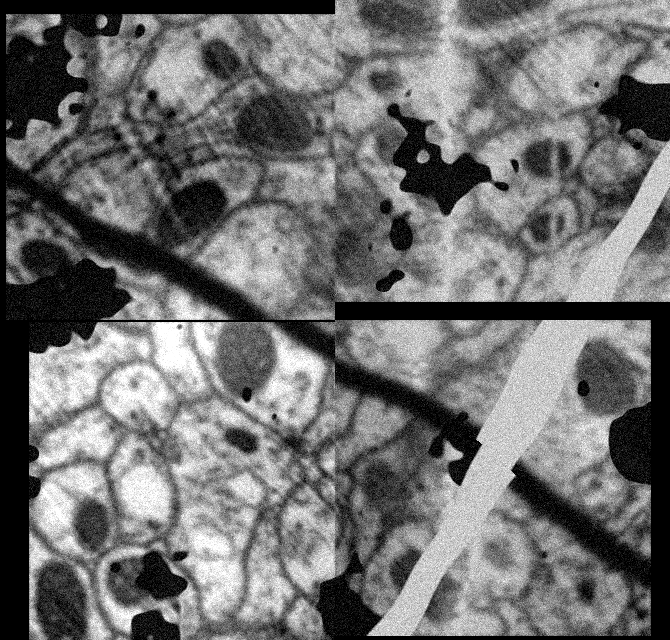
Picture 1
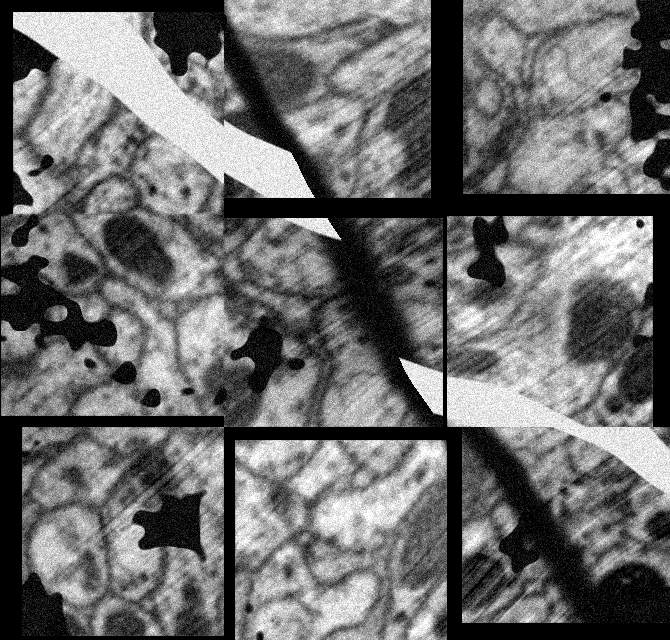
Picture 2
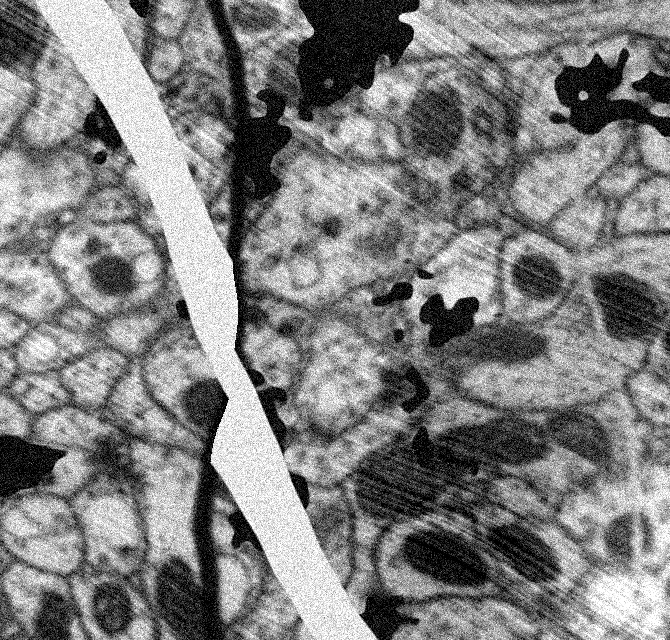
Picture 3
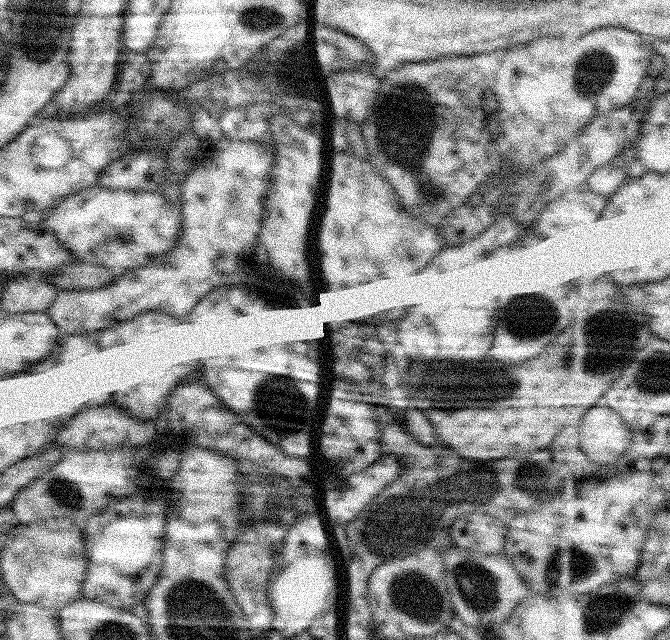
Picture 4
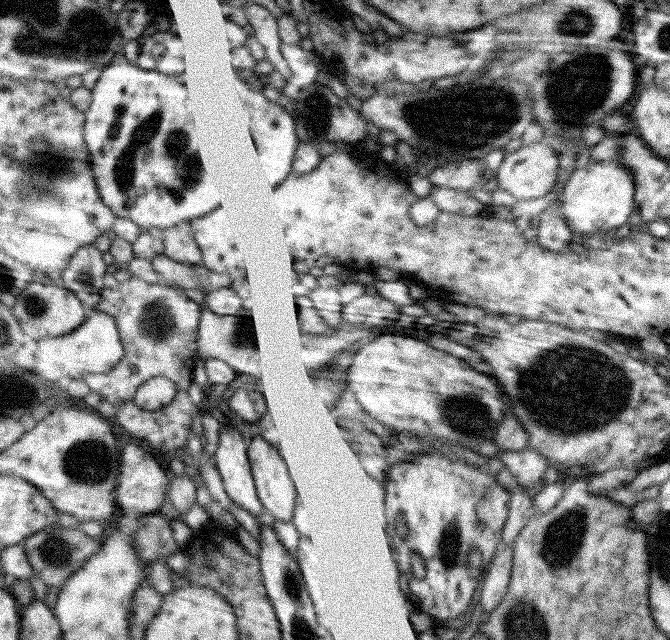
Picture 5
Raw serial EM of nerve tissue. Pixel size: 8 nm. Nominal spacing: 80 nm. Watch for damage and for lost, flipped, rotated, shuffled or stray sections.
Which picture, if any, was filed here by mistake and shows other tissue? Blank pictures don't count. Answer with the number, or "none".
5

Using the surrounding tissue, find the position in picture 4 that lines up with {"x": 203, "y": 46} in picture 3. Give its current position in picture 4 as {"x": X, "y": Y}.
{"x": 167, "y": 59}

